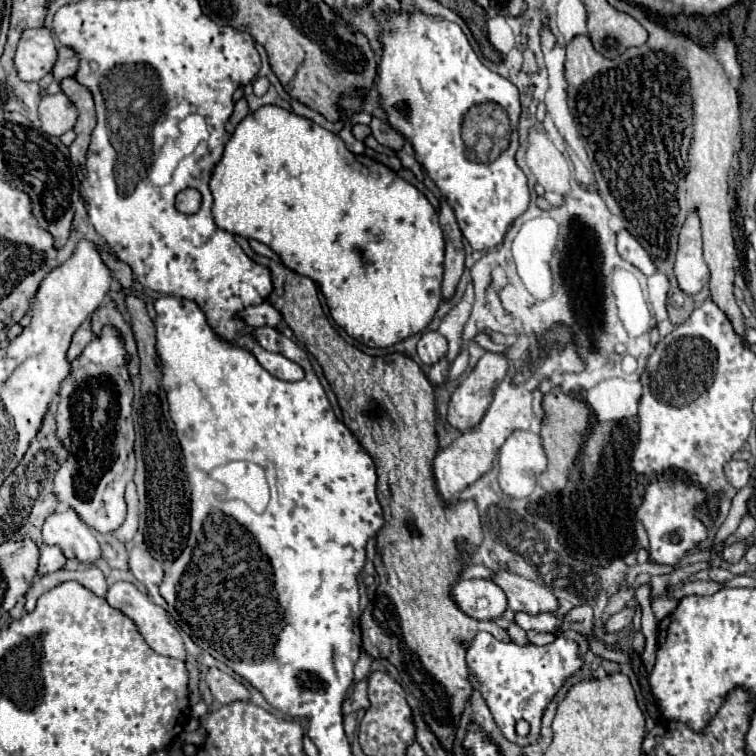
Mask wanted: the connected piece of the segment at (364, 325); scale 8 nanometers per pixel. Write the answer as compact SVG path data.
M273 104L261 106L259 110L247 114L239 122L235 132L231 134L229 142L225 144L223 158L213 170L213 178L211 178L209 186L211 186L211 194L213 194L211 212L213 212L215 224L221 230L227 230L231 234L239 234L243 238L255 238L255 240L267 244L271 250L275 250L281 256L283 264L289 270L311 278L321 288L325 300L329 302L329 312L331 312L333 320L357 342L361 342L369 348L387 348L387 346L407 340L409 336L423 332L427 328L427 324L433 320L433 316L439 308L439 302L441 302L443 250L445 250L445 240L443 240L443 232L441 232L435 208L413 184L403 180L397 172L393 172L385 164L375 162L373 158L361 156L361 172L359 172L357 156L345 148L345 142L337 134L333 134L333 132L321 128L319 124L311 122L309 118L303 118L285 108L279 108Z

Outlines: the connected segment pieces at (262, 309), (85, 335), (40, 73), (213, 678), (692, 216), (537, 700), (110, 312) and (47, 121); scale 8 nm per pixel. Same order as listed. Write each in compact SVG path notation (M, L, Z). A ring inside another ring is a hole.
M263 302L259 306L249 306L239 316L245 318L245 322L255 326L255 328L259 328L259 326L273 326L273 328L277 328L277 326L281 326L281 320L283 320L281 312L275 310L269 302Z
M85 320L85 322L77 328L77 332L73 334L73 342L71 342L69 350L67 350L67 360L69 360L69 362L73 362L73 360L81 354L81 350L91 342L91 338L93 338L91 322L89 322L89 320Z
M49 28L23 32L15 54L15 66L21 80L39 82L45 74L53 70L55 58L57 58L57 48Z
M209 668L207 686L209 686L213 698L221 704L249 700L249 690L241 682L237 682L233 676L229 676L217 668Z
M697 210L689 212L689 216L679 232L675 276L677 276L679 288L689 296L699 294L701 288L709 282L709 266L703 258L701 226L699 226L699 218L697 218Z
M479 632L467 648L467 666L481 682L481 694L487 700L497 726L507 740L519 746L527 746L537 740L545 706L563 686L563 680L579 670L581 664L583 658L577 652L577 644L563 636L557 636L547 646L517 646L513 642L501 642L487 632ZM519 720L525 720L531 726L525 738L519 738L515 732L515 724Z
M107 298L107 300L95 310L95 314L93 314L93 332L99 334L105 324L113 324L115 328L119 328L119 330L123 332L125 344L127 344L127 352L129 352L129 356L131 356L129 372L131 372L131 376L137 376L137 372L139 372L139 356L137 356L135 338L133 338L133 332L131 332L129 324L121 318L121 314L119 314L119 310L117 310L117 304L115 304L111 298Z
M59 92L55 96L45 96L41 100L39 118L47 134L61 136L75 126L77 110L75 110L75 104L63 92Z

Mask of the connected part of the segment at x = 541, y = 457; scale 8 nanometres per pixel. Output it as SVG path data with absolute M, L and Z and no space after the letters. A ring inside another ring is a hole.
M515 430L501 450L501 490L511 498L527 498L539 474L547 470L547 456L537 430Z

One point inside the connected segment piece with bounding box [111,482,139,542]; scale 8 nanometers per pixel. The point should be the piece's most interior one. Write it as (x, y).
(126, 531)

